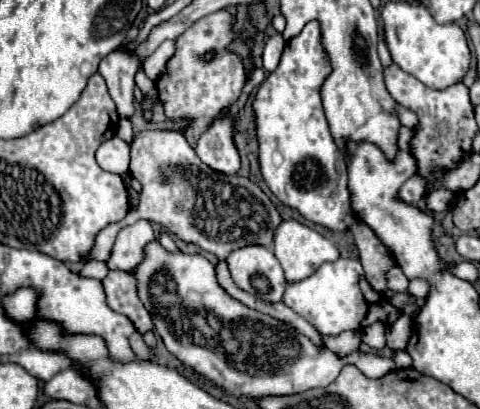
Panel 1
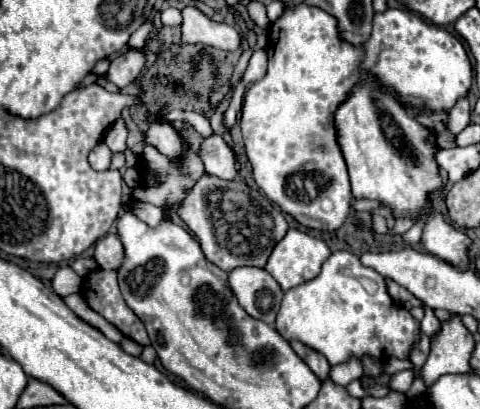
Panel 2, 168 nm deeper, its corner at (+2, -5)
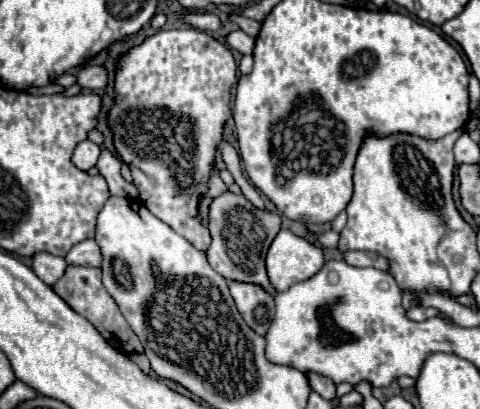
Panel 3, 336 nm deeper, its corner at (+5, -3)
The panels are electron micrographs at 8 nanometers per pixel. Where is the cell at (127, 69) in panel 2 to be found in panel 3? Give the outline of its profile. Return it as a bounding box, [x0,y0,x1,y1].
[76,66,106,90]

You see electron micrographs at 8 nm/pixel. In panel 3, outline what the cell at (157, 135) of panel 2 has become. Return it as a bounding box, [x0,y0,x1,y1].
[108,28,236,252]

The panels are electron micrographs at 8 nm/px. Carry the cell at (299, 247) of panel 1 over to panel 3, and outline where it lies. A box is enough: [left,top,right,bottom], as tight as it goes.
[266,230,324,292]

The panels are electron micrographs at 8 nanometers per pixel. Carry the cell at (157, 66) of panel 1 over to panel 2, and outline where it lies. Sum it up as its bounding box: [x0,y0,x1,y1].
[181,6,241,50]

